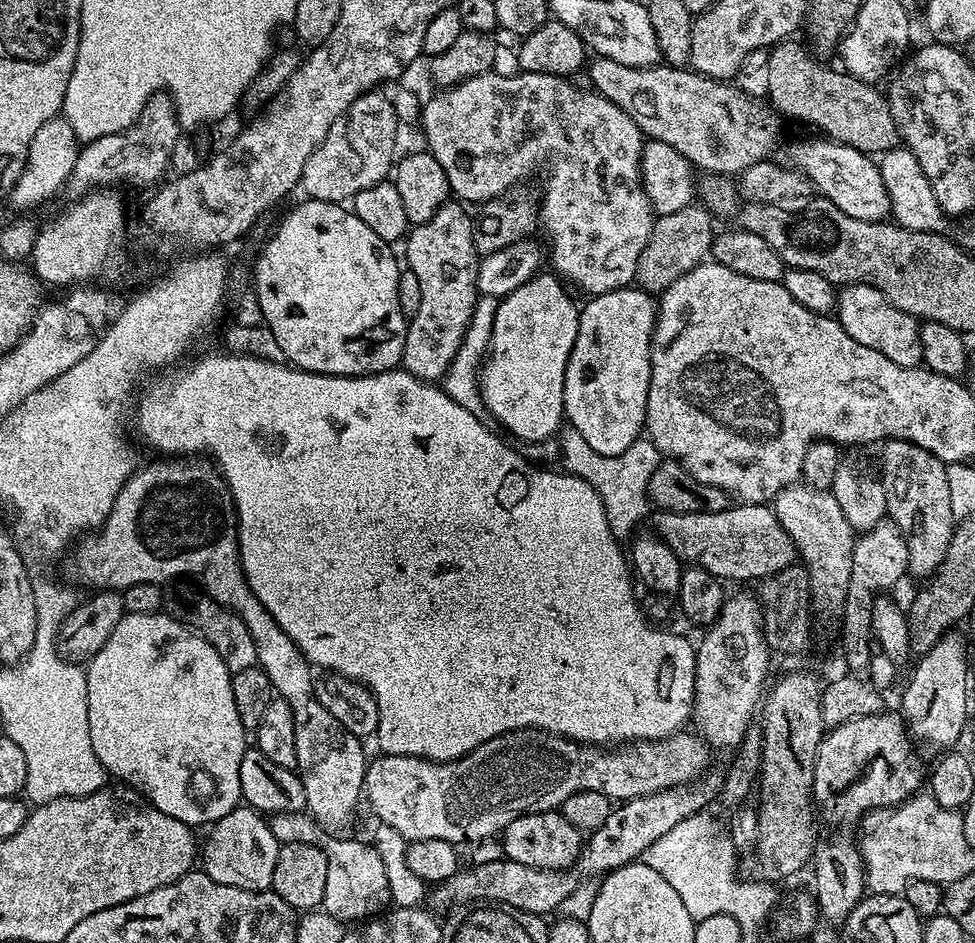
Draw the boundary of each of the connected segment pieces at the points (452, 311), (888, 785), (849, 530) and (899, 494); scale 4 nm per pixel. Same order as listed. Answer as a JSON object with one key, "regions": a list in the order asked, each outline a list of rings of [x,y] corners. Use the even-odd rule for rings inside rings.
{"regions":[[[[460,202],[443,204],[426,222],[415,225],[406,237],[403,245],[404,256],[408,259],[407,271],[418,278],[421,288],[421,302],[418,312],[408,320],[408,333],[404,339],[403,371],[414,378],[425,382],[440,382],[448,372],[448,367],[455,361],[458,348],[471,322],[478,293],[476,290],[476,271],[480,269],[480,260],[474,250],[474,234],[472,233],[472,216],[469,209]]],[[[885,710],[873,716],[854,718],[825,731],[823,740],[816,748],[811,789],[815,807],[820,807],[830,819],[840,824],[848,824],[856,819],[859,821],[877,810],[891,809],[921,791],[920,783],[926,780],[926,764],[924,768],[919,754],[915,752],[917,749],[908,735],[903,715],[893,712]]],[[[797,482],[777,494],[774,511],[778,522],[782,522],[782,530],[790,534],[799,559],[808,563],[811,607],[824,616],[839,617],[850,586],[852,548],[857,537],[850,522],[846,522],[846,514],[842,514],[842,506],[838,506],[838,498],[831,490],[812,489]]],[[[889,438],[881,448],[884,449],[880,452],[879,475],[886,490],[888,516],[901,532],[909,551],[907,571],[912,576],[931,577],[942,558],[946,558],[954,527],[946,465],[934,458],[934,454],[922,450],[922,446],[914,446],[914,442]]]]}

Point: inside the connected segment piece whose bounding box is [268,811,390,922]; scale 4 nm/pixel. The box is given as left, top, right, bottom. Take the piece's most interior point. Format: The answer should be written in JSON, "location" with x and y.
{"location":[357,887]}

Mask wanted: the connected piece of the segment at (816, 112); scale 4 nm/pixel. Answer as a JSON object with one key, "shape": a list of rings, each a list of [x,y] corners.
{"shape":[[[787,38],[772,45],[762,73],[768,87],[767,99],[779,112],[785,112],[839,144],[854,146],[854,150],[881,154],[897,143],[896,124],[892,121],[888,97],[875,83],[849,76],[843,70],[835,72],[820,60],[815,60],[796,38]]]}

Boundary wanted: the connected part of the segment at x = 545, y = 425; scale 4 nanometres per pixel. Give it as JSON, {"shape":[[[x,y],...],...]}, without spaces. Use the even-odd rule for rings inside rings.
{"shape":[[[544,275],[533,276],[499,301],[488,350],[478,371],[480,396],[487,415],[492,415],[509,432],[509,437],[517,436],[521,442],[551,440],[561,431],[560,423],[563,425],[566,420],[563,408],[566,368],[578,336],[581,309],[568,297],[569,289],[555,275]]]}

